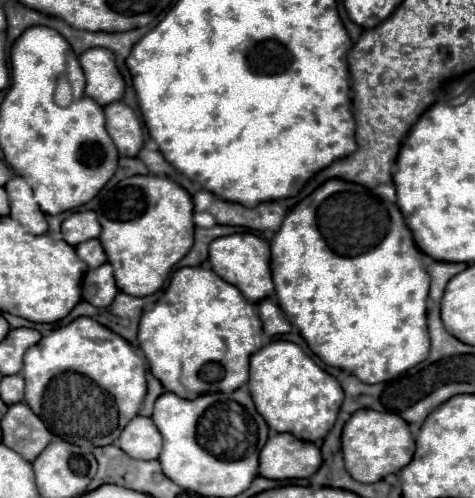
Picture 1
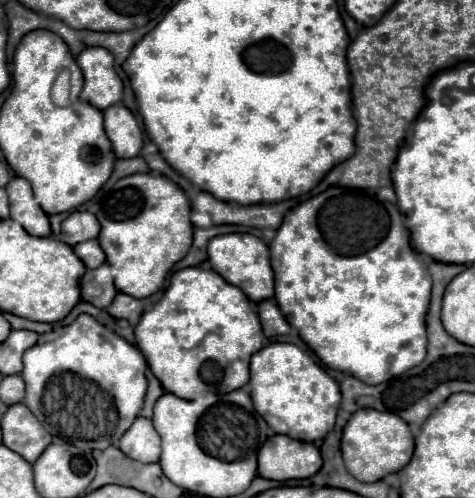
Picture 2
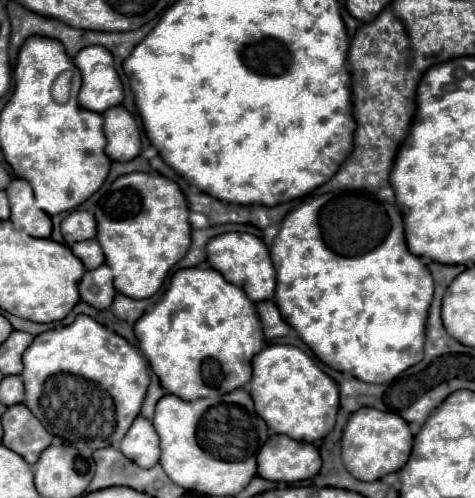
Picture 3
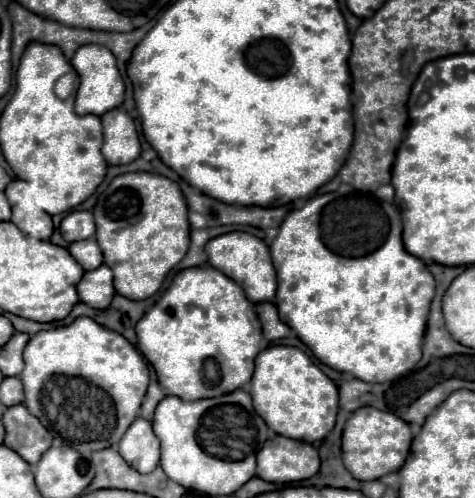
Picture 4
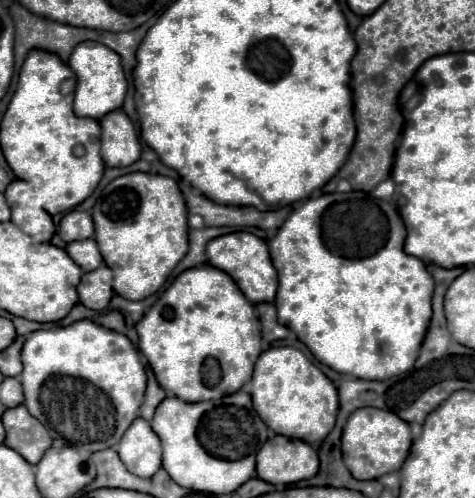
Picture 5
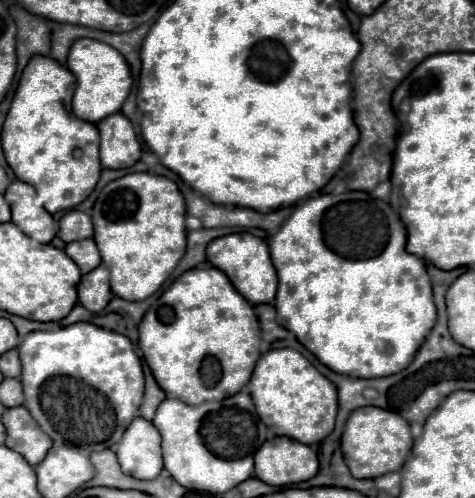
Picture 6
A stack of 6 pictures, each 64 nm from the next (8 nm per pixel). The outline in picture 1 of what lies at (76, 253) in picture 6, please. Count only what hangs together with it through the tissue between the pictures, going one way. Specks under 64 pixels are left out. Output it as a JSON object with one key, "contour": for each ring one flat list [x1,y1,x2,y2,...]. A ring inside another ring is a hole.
{"contour":[[88,240,88,242,84,242,84,244,78,244,78,246,76,246,76,252,78,252,78,256,88,264,88,268,98,268,100,264,106,262,104,248,100,246,98,240]]}

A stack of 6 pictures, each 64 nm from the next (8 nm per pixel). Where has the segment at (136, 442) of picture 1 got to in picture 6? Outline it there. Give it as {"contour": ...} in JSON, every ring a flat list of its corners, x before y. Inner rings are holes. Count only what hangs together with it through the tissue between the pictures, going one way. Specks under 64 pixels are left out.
{"contour":[[136,418,126,428,116,456,124,474,138,480,154,480,162,472,160,432,146,418]]}

